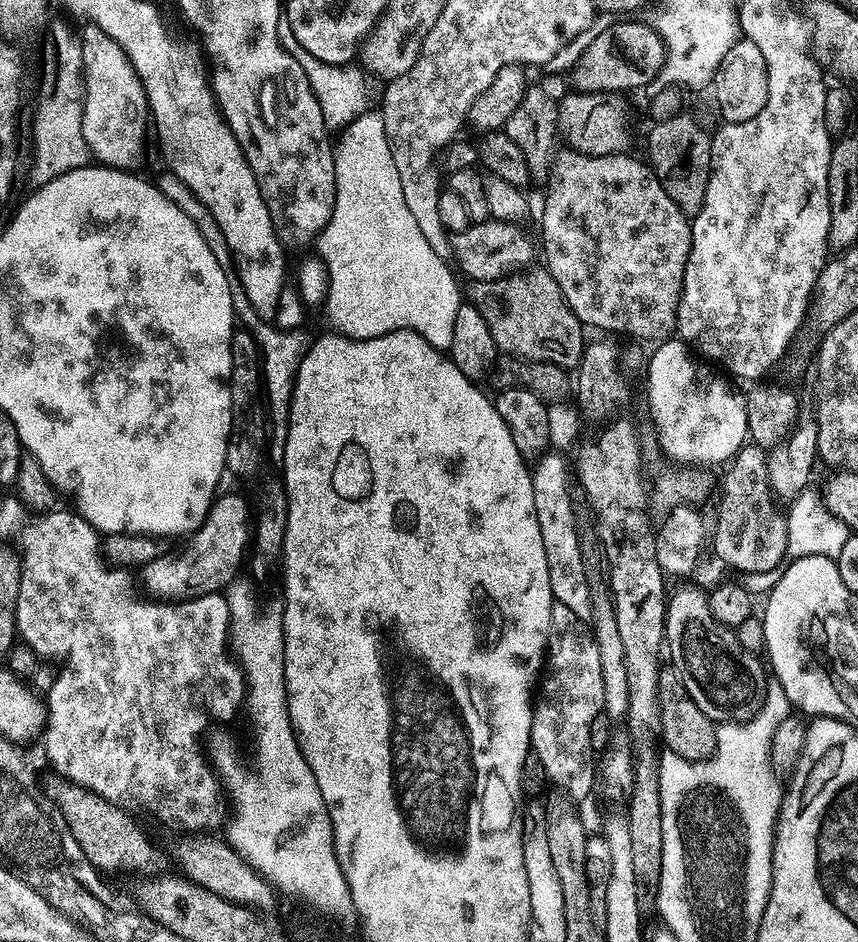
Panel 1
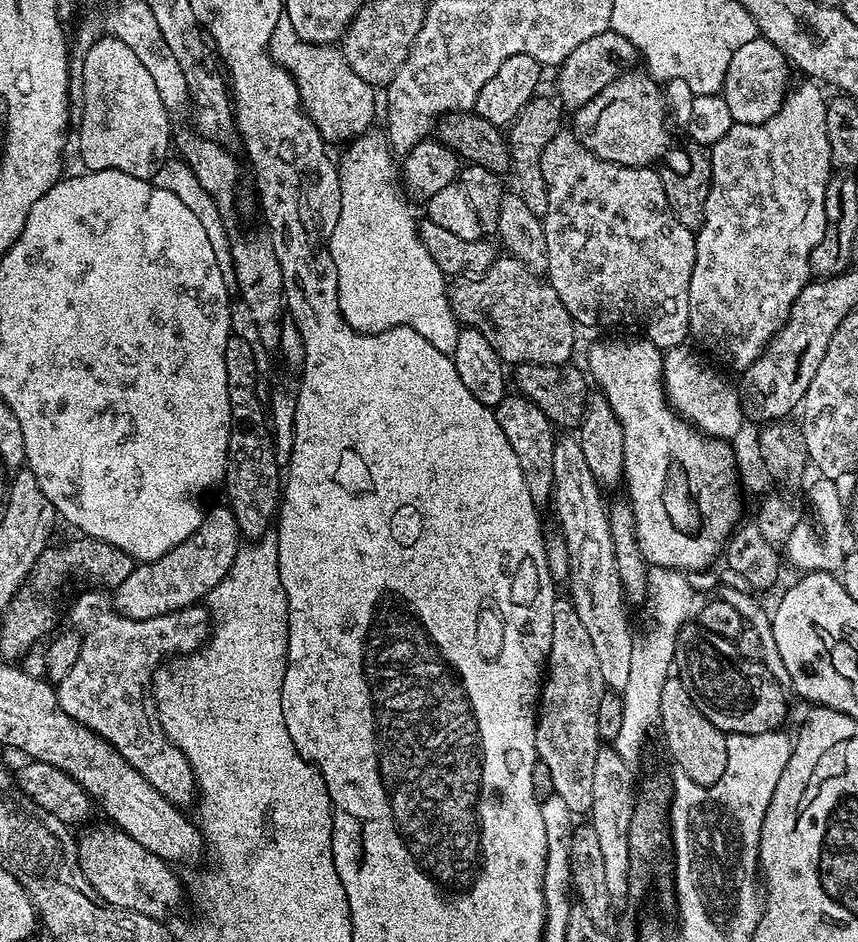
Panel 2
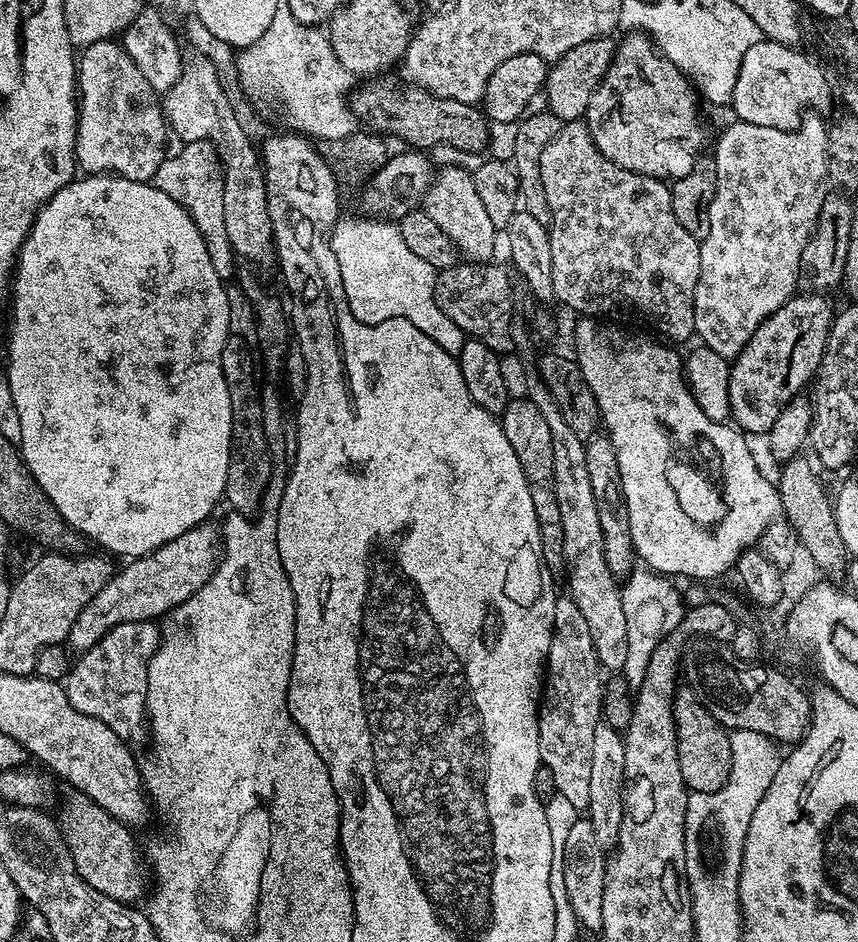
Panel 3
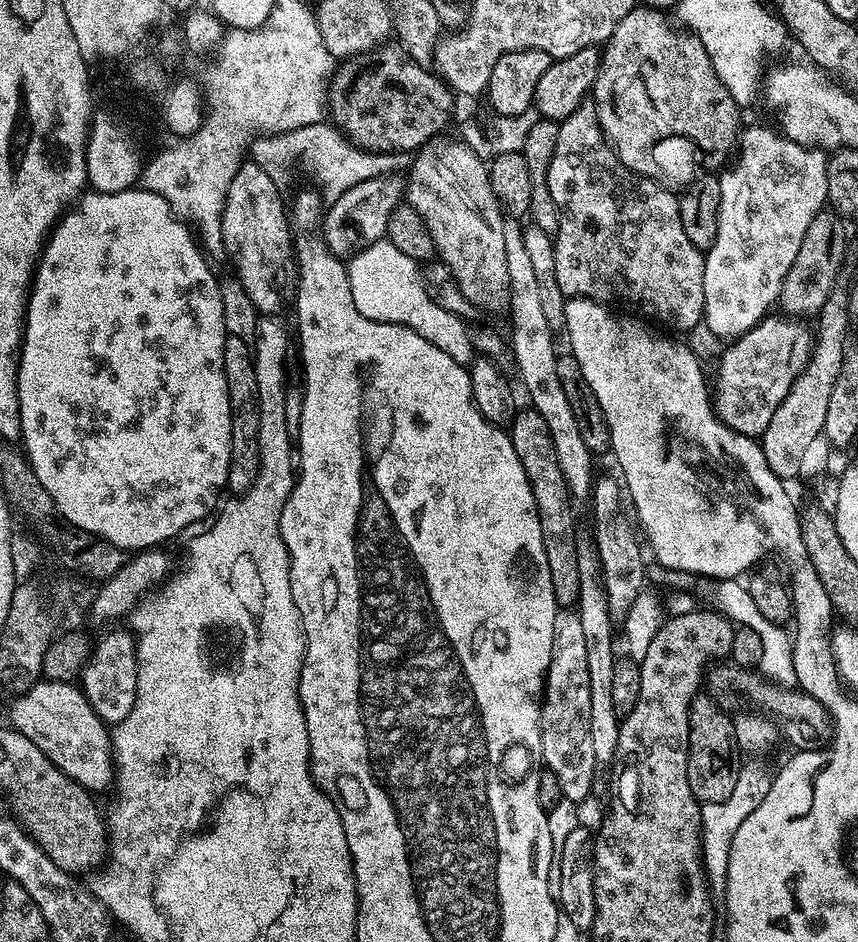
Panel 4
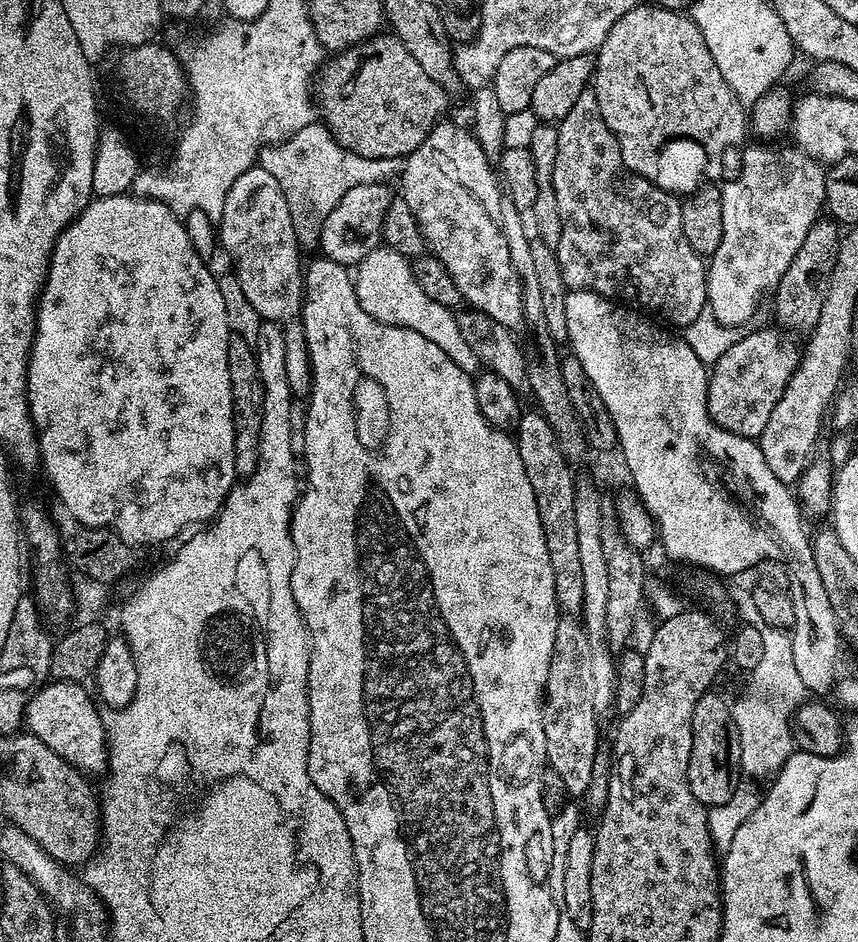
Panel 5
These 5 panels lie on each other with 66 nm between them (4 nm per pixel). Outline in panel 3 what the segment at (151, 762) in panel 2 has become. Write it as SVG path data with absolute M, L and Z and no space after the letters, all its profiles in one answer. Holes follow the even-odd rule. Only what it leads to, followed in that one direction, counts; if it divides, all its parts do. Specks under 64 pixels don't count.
M130 622L110 629L103 638L83 653L66 676L66 691L74 710L98 718L125 742L146 732L146 686L148 663L160 645L162 632L152 622Z

